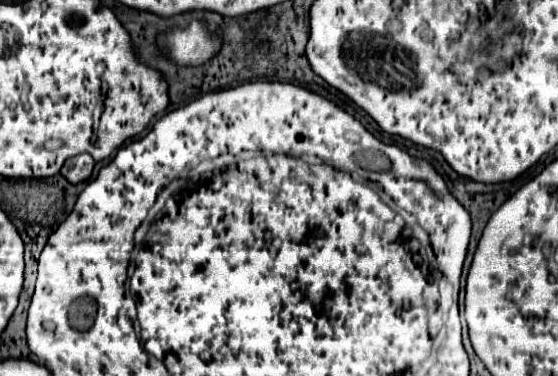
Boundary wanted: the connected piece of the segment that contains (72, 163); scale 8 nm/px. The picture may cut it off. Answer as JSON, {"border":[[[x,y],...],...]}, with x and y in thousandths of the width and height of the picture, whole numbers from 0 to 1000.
{"border":[[[143,407],[136,418],[125,418],[118,423],[115,444],[111,444],[111,465],[125,481],[125,487],[147,487],[154,481],[161,465],[165,465],[165,449],[168,449],[168,423],[158,412],[158,407]]]}

